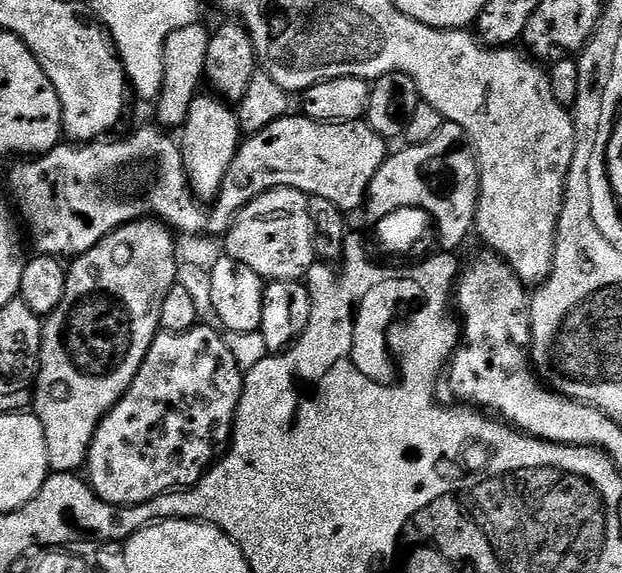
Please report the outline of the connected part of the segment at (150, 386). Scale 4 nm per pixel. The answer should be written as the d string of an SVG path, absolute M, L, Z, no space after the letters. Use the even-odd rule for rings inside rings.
M197 323L185 332L157 332L134 382L104 415L88 451L86 479L96 496L107 504L129 508L131 504L145 504L167 492L187 490L227 452L244 389L244 372L234 354L230 354L227 339L204 323Z

